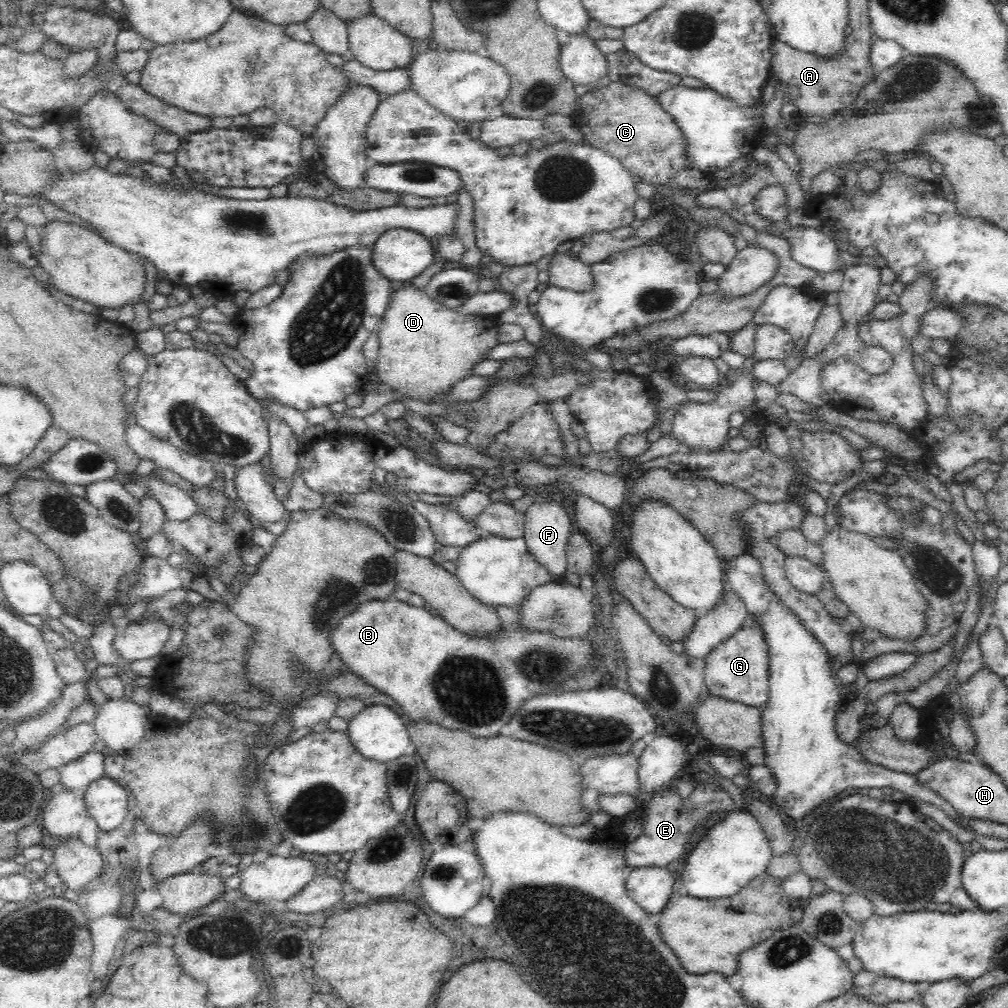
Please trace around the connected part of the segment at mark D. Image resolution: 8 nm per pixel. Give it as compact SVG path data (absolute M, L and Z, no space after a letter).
M410 281L398 283L377 326L379 357L376 374L379 381L386 382L394 391L428 403L433 397L448 391L456 382L471 376L473 366L485 360L484 354L498 344L496 336L500 326L496 315L468 315L458 308L448 308L436 302L425 289L414 287Z

